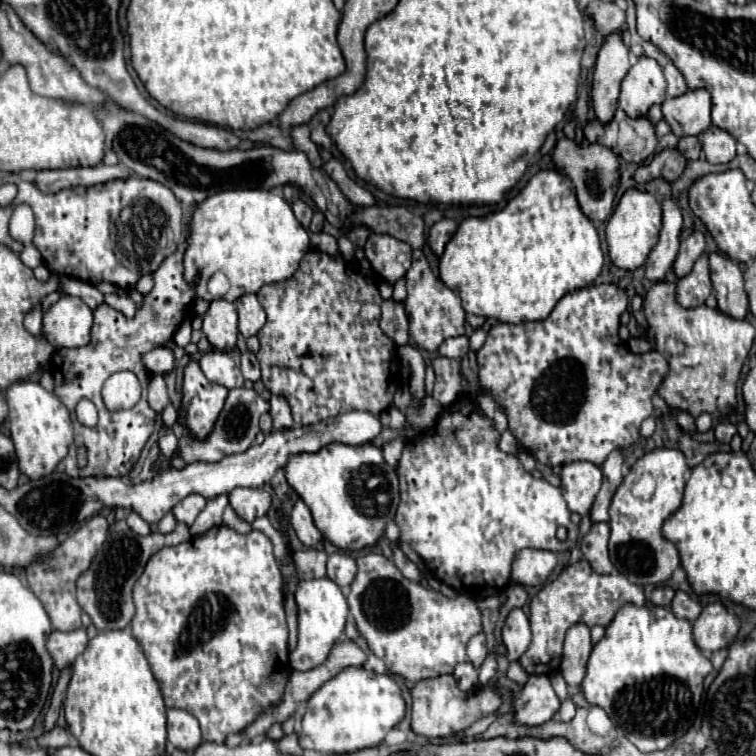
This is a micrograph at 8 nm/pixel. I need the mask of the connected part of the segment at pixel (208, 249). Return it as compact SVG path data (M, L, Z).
M231 189L207 197L193 211L189 225L191 233L189 233L189 247L185 251L185 279L195 289L199 299L209 301L213 299L211 293L207 291L207 281L215 271L223 271L229 277L231 287L225 299L235 301L245 293L257 293L263 285L289 279L297 271L303 255L309 251L309 233L293 215L291 205L281 195L265 189Z

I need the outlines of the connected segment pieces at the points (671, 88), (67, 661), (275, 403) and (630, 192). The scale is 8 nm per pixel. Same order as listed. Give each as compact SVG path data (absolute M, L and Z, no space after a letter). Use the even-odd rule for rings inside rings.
M667 63L663 67L663 71L665 71L665 79L667 79L667 97L677 97L677 95L687 91L685 79L683 79L683 75L679 73L679 69L673 63Z
M83 627L75 631L53 631L47 649L55 661L57 669L69 669L79 653L83 653L87 647L87 631Z
M271 395L271 417L273 417L273 431L281 431L281 429L289 429L293 427L293 417L291 417L291 409L289 403L281 397L281 395Z
M627 189L623 197L617 203L617 209L613 211L607 227L605 227L605 239L609 247L609 257L619 269L637 269L645 263L647 255L659 241L661 231L661 203L655 195L641 191L641 189Z

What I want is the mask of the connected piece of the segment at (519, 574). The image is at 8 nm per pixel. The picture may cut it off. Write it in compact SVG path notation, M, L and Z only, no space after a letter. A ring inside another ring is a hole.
M523 549L521 553L517 553L513 561L511 581L527 587L543 585L555 567L557 567L557 555L553 551Z

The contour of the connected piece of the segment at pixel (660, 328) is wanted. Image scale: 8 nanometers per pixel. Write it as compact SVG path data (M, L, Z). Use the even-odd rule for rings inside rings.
M661 281L653 284L645 297L645 317L649 323L649 337L655 339L655 349L669 361L669 377L657 391L671 409L683 409L697 417L699 413L729 415L737 407L735 387L743 361L753 345L755 329L745 319L733 319L719 309L699 305L695 309L683 309L676 300L676 284ZM675 339L683 343L681 355L667 351L667 341Z

